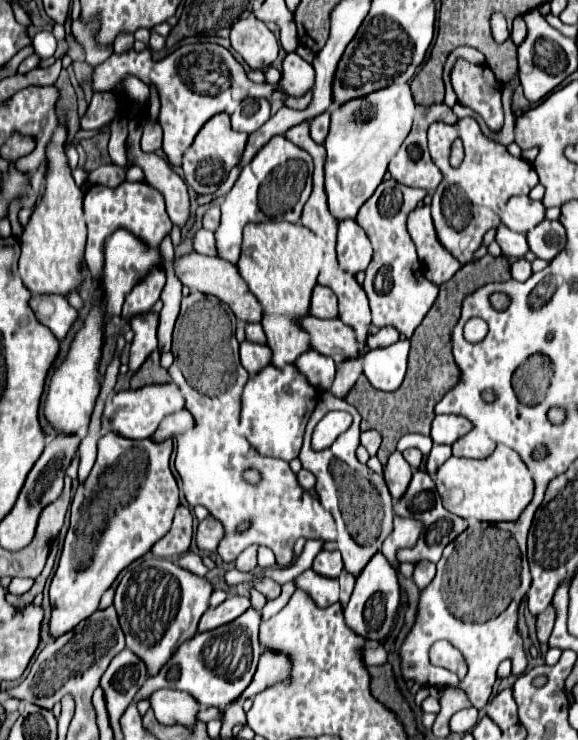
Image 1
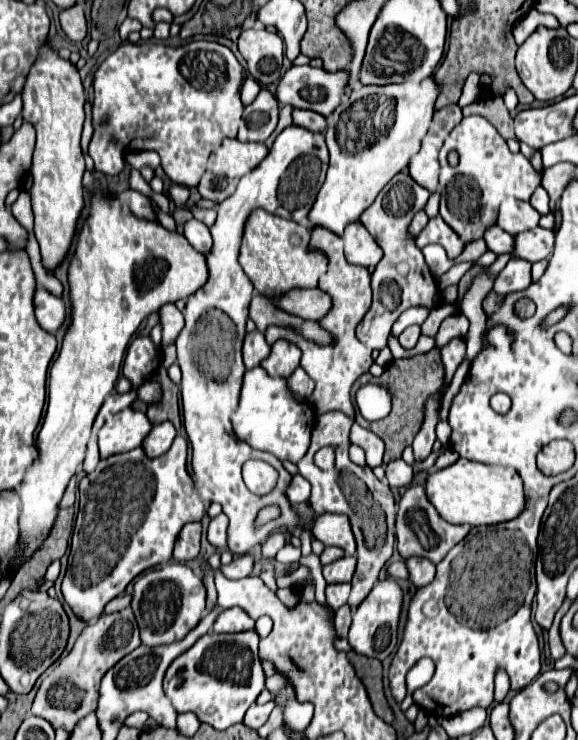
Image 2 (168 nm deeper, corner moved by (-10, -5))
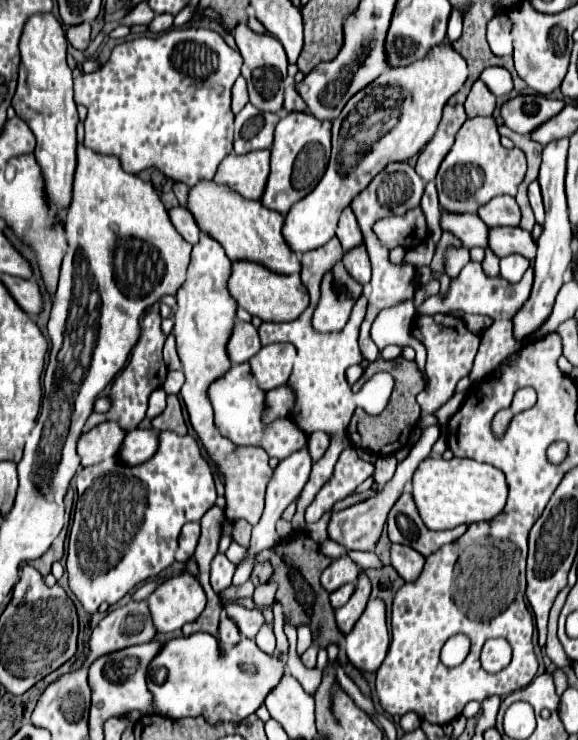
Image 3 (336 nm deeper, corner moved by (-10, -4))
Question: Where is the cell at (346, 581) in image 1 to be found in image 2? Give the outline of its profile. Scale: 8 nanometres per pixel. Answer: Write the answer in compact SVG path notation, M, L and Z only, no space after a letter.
M344 605L340 611L336 611L336 617L334 617L334 627L336 627L336 635L340 639L344 639L348 635L348 629L350 629L350 621L352 621L352 611L348 605Z

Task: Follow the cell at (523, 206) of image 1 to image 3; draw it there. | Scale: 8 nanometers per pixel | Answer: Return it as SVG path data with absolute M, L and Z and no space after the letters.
M496 196L478 210L478 216L490 226L518 226L522 212L512 196Z

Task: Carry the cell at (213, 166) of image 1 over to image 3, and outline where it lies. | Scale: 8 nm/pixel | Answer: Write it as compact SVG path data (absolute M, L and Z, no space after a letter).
M270 150L248 152L244 156L236 156L234 152L228 154L212 178L216 184L224 184L232 188L236 194L252 200L260 200L260 192L264 192L266 178L270 172L268 166Z

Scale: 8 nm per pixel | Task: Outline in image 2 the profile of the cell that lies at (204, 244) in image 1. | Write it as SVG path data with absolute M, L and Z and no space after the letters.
M188 219L186 221L186 225L184 225L184 237L200 253L208 253L208 249L212 247L210 229L204 223L196 221L196 219Z

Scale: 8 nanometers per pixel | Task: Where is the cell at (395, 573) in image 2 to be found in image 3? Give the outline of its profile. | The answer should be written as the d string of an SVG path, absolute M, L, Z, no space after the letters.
M348 552L348 556L352 556L352 560L360 568L384 568L384 564L376 556L376 552Z

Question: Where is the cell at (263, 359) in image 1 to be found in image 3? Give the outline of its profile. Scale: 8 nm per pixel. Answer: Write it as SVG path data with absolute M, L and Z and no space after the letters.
M236 322L230 342L228 342L228 356L232 364L248 362L256 352L260 352L262 344L258 338L258 330L250 322Z

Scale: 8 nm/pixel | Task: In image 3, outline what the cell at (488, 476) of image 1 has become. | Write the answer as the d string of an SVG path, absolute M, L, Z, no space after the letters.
M440 456L426 458L414 472L412 496L424 524L430 530L448 530L458 524L486 522L504 510L508 498L508 482L504 472L494 466L480 464L470 458L444 460Z

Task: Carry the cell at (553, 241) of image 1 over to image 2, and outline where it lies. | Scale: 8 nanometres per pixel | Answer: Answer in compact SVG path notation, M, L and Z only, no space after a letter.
M528 229L526 233L518 233L514 237L514 251L512 257L526 259L530 263L536 263L540 259L546 259L554 249L554 233L550 229Z

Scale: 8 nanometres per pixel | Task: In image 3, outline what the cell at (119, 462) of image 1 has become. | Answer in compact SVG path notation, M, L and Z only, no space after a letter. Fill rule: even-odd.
M160 432L158 452L148 462L138 466L120 466L118 458L104 460L96 466L82 468L76 474L76 486L78 502L74 508L74 522L68 538L70 548L66 570L70 590L88 614L94 614L102 602L116 604L136 584L166 570L174 562L182 526L188 522L198 522L208 512L208 508L214 506L216 500L216 486L210 464L202 456L196 440L192 436L178 436L174 432ZM130 474L140 482L132 482Z

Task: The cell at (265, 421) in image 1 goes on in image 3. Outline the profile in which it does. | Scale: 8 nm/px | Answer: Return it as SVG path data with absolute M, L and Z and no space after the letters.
M238 364L230 368L230 372L216 380L210 390L210 400L214 406L214 420L222 436L232 440L240 446L260 446L268 452L268 456L274 456L278 460L288 458L292 452L298 452L306 444L306 434L300 432L300 426L294 424L290 416L276 418L272 422L264 422L262 416L266 412L266 392L256 384L256 378L252 376L250 364Z

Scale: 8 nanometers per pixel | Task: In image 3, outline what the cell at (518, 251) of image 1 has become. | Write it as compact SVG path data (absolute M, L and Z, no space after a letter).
M442 212L442 230L450 230L454 236L458 236L466 248L488 248L490 228L478 216L458 216Z

